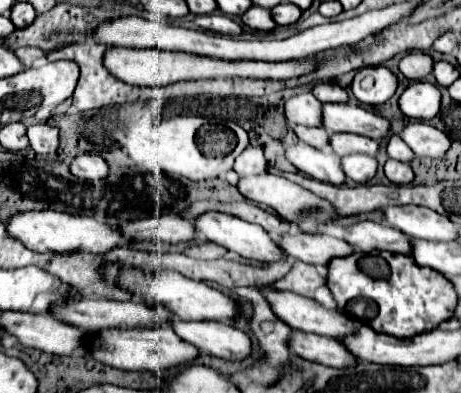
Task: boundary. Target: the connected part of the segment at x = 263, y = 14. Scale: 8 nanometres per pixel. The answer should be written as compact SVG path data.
M251 6L243 16L241 16L243 24L253 28L253 30L261 30L261 32L269 32L275 28L275 20L271 18L271 12L259 6Z

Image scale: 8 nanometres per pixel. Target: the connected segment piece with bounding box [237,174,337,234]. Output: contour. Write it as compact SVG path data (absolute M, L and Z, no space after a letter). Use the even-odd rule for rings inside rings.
M275 174L241 176L239 182L237 182L237 190L239 190L245 198L249 198L249 200L253 200L253 202L271 206L283 220L287 220L287 222L297 222L303 232L315 234L315 228L317 228L319 224L331 222L331 220L337 216L335 210L333 210L325 200L319 200L317 196L311 196L311 192L307 192L307 190L301 188L299 184L289 182L289 180L283 178L283 176L275 176Z

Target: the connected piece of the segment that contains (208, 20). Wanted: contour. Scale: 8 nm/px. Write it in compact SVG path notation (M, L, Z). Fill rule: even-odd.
M213 12L213 14L201 14L195 16L193 20L199 28L215 32L215 34L227 34L227 36L239 36L241 34L241 26L237 22L233 22L229 16L221 14L221 12Z

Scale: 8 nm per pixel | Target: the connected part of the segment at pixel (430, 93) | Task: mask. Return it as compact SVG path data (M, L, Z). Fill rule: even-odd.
M413 82L399 96L399 108L405 116L417 120L429 120L437 116L441 106L441 92L429 82Z

